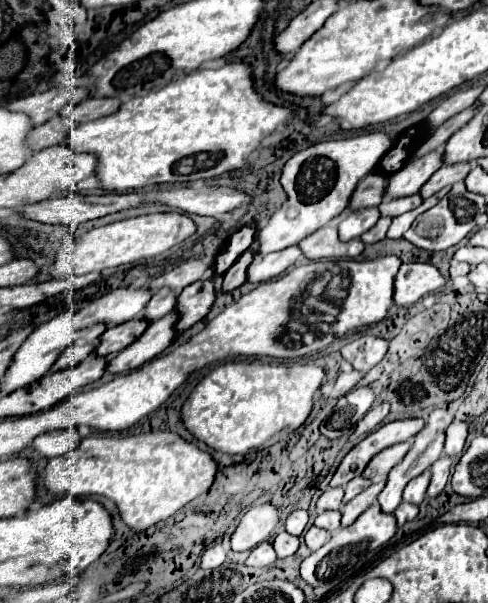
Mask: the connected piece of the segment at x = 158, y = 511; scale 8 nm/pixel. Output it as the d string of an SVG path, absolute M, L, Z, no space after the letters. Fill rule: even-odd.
M153 431L124 437L107 432L81 439L79 447L63 457L63 469L59 473L49 467L45 487L55 495L107 497L117 505L129 529L143 531L205 493L215 479L215 471L217 463L209 453L183 441L175 433Z

